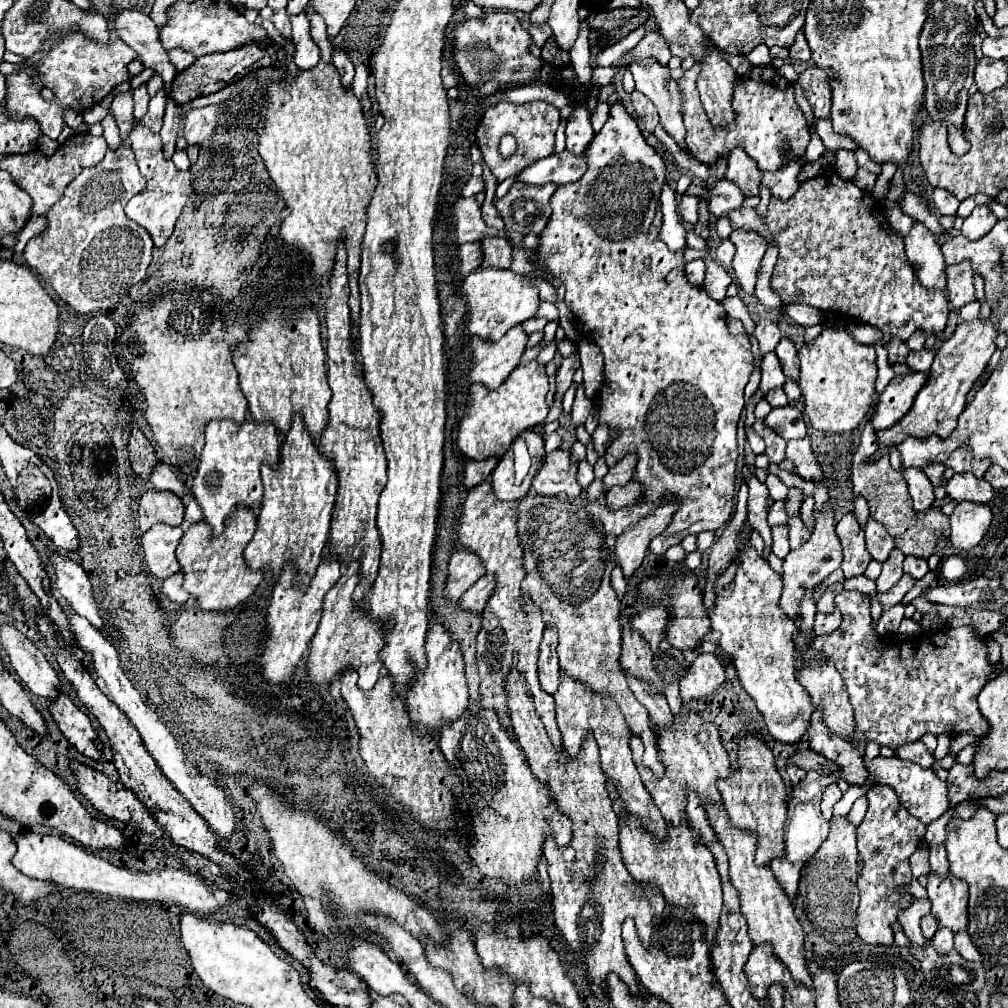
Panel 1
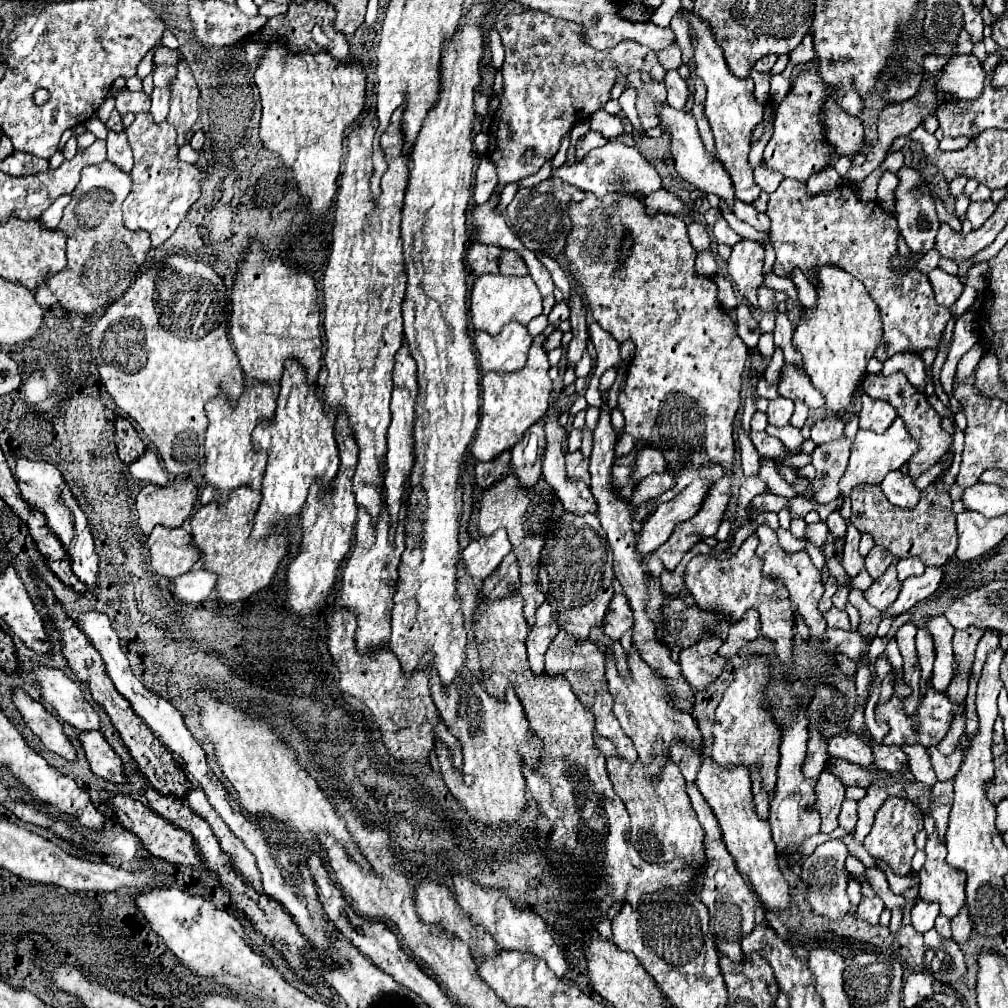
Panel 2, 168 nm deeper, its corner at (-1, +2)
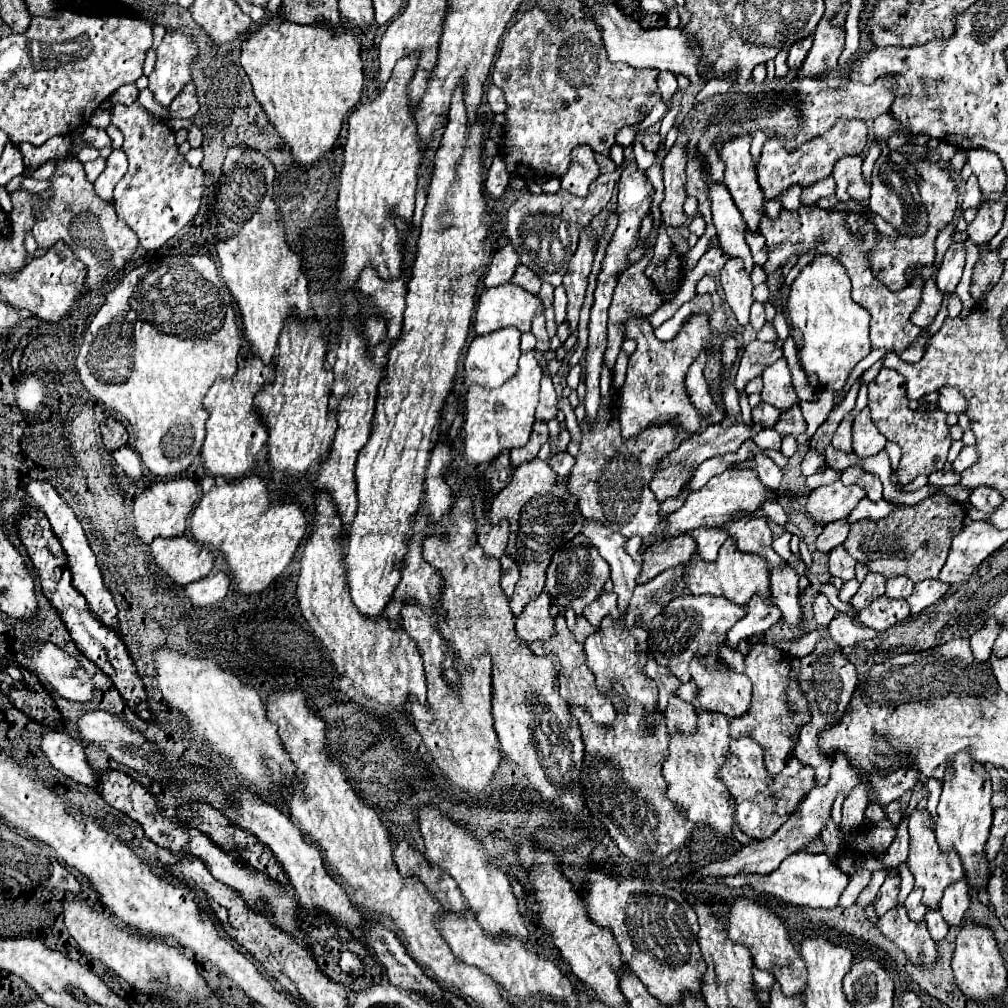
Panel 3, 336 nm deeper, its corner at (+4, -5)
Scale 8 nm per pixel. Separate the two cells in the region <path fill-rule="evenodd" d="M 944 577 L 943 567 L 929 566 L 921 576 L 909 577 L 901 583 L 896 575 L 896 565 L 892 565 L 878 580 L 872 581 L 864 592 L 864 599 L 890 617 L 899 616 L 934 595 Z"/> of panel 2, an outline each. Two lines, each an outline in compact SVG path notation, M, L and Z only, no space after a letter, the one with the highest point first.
M892 565L878 580L872 581L870 588L864 592L864 599L871 607L884 613L898 598L901 587L902 583L896 575L896 565Z
M929 566L921 576L912 576L904 580L898 598L895 599L886 614L890 617L899 616L915 607L915 604L930 598L941 587L944 581L943 567Z

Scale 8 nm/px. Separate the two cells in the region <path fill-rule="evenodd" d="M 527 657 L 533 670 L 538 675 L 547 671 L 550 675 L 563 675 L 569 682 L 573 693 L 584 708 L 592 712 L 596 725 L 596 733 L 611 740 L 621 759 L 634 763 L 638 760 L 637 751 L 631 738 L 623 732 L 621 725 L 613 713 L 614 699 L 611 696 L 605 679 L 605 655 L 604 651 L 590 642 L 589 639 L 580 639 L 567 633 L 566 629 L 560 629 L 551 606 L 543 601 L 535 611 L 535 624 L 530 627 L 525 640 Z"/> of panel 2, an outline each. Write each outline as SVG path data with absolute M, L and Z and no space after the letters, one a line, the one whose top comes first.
M543 601L535 611L535 624L530 627L525 645L527 657L533 670L538 675L544 672L544 657L549 644L560 630L551 606Z
M560 629L557 636L549 644L544 657L544 671L550 675L563 675L569 682L573 693L584 708L592 712L596 725L596 733L611 740L621 759L634 763L638 760L637 751L631 738L623 732L621 725L613 713L614 699L611 696L605 679L604 651L590 642L589 639L580 639Z

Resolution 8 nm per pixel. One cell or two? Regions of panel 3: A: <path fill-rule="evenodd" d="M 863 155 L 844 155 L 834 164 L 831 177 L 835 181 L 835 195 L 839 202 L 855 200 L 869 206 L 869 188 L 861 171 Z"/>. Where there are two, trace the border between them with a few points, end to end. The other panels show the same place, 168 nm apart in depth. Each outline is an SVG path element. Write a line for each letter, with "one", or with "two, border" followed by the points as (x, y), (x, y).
A: one

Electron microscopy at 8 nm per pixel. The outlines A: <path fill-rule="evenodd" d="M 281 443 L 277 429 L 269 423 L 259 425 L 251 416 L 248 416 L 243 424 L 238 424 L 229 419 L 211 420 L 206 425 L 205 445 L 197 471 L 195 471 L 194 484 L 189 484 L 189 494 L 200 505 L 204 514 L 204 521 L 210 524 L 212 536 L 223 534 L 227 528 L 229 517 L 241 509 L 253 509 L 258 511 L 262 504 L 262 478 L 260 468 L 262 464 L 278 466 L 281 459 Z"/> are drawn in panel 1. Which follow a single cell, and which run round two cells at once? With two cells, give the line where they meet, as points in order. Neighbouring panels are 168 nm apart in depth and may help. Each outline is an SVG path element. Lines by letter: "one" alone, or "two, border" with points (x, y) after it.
A: one

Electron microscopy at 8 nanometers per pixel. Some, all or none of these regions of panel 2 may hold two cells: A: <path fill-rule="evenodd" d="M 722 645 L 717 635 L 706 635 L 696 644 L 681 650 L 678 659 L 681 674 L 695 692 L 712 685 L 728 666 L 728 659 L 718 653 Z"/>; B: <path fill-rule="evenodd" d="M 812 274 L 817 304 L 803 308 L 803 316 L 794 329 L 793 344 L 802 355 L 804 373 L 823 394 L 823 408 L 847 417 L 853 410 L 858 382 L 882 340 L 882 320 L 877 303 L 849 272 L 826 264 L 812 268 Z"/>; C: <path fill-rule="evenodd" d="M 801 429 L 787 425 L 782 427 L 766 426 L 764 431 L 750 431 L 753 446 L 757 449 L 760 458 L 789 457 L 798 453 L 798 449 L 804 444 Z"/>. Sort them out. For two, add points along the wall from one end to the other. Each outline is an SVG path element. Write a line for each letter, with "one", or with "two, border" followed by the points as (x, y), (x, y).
A: one
B: one
C: two, border (764, 431), (776, 437), (792, 453)

